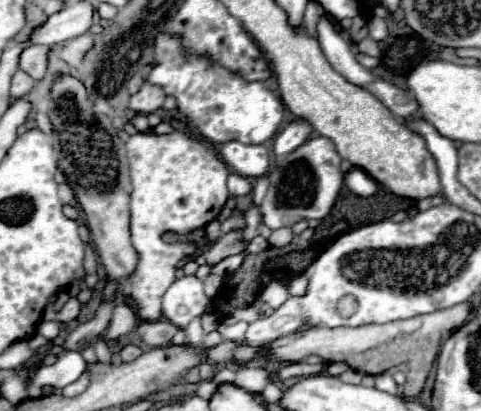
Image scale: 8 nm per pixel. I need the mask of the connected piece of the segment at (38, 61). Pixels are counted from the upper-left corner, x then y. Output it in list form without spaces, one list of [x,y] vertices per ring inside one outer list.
[[[27,46],[19,54],[19,68],[27,72],[31,78],[41,80],[47,70],[47,52],[49,46]]]

